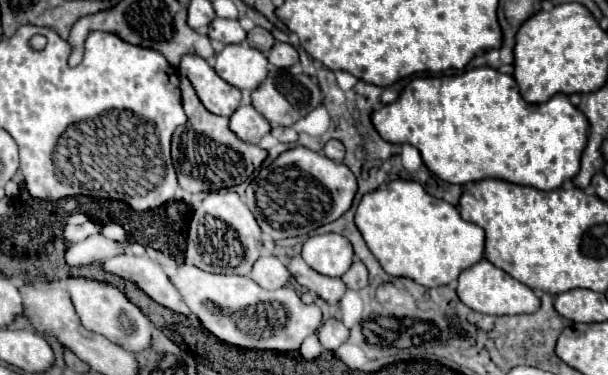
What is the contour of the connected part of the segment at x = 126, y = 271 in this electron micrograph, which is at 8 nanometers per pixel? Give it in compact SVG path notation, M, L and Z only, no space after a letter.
M118 254L108 258L104 264L106 272L112 272L124 280L134 282L138 288L142 288L154 302L180 312L180 314L190 314L186 304L180 300L180 294L160 268L160 264L152 262L146 256L134 256L134 254Z

